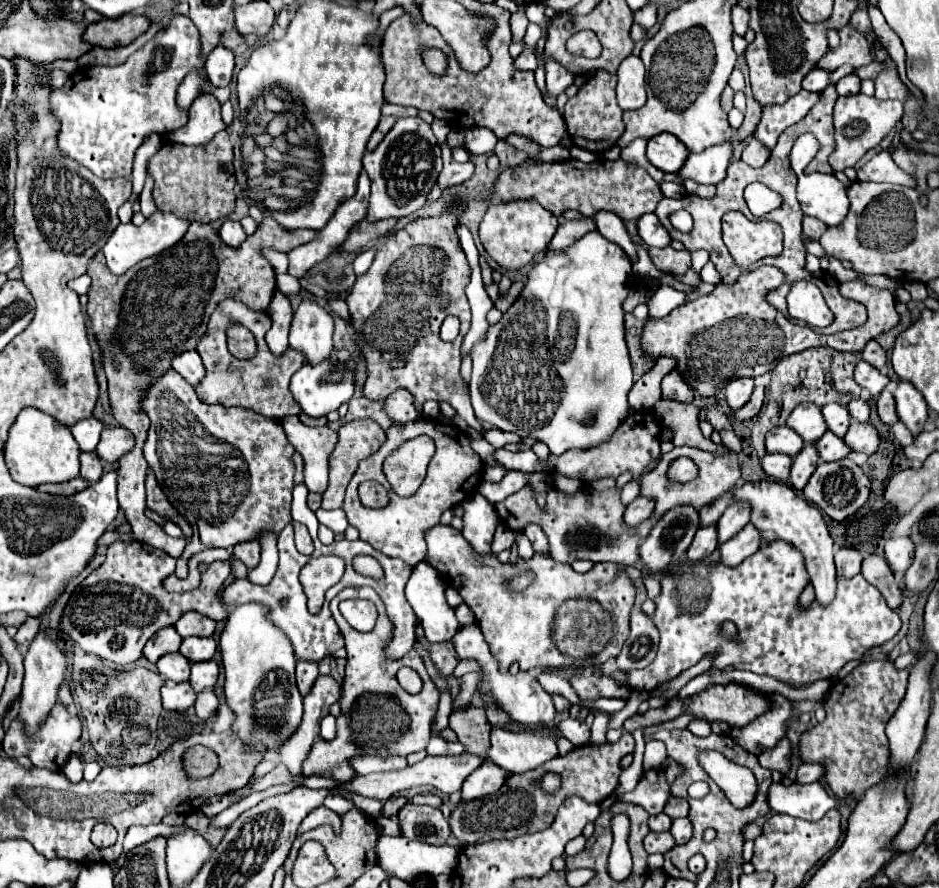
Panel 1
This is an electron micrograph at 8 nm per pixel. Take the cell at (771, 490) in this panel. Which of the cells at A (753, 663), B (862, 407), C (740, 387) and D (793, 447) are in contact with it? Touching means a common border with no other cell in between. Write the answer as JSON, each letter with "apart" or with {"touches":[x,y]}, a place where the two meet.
{"A":{"touches":[802,555]},"B":"apart","C":"apart","D":"apart"}

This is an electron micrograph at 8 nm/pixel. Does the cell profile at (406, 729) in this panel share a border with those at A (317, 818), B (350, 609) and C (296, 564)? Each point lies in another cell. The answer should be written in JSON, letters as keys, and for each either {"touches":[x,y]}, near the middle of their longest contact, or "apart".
{"A":"apart","B":{"touches":[347,621]},"C":{"touches":[336,622]}}

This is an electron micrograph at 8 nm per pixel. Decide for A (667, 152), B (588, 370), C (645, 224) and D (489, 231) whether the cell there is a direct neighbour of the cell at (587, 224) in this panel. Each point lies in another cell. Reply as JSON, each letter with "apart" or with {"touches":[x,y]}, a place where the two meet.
{"A":"apart","B":{"touches":[571,243]},"C":"apart","D":{"touches":[554,233]}}

